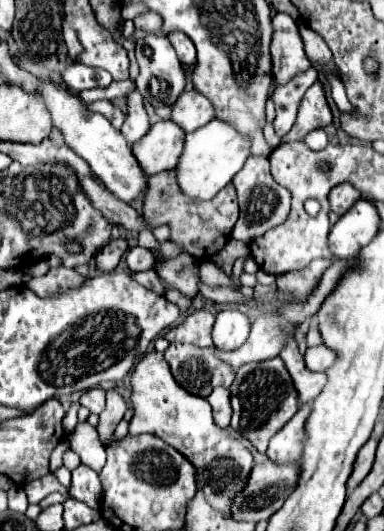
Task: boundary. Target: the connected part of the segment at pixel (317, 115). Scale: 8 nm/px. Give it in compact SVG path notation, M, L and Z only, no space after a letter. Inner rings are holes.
M315 82L307 92L305 98L301 100L299 112L297 112L297 120L293 124L293 128L281 138L281 144L285 142L295 142L295 140L303 140L311 130L315 128L323 128L327 124L331 124L333 116L331 110L327 106L325 94L323 94L323 86L321 82Z

